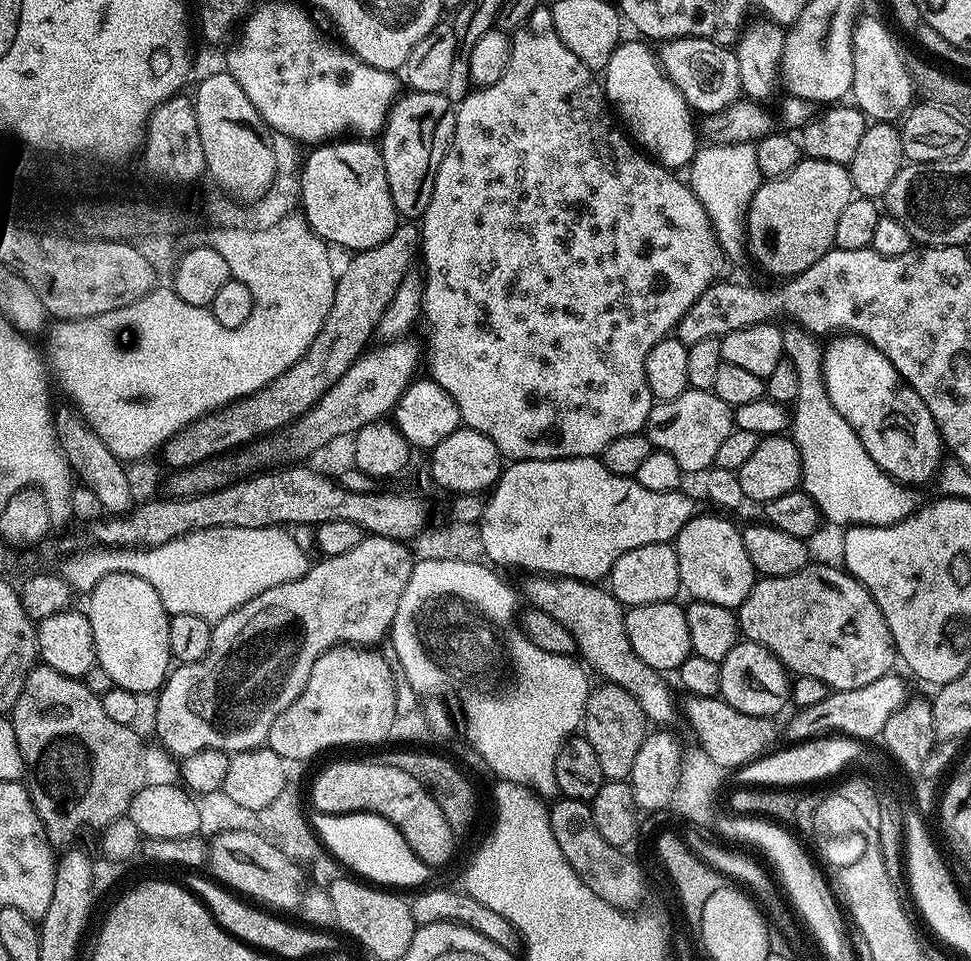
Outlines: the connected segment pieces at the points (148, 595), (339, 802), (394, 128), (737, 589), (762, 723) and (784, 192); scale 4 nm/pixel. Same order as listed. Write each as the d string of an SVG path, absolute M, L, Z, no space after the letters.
M106 574L87 593L86 615L90 630L94 630L96 663L110 674L113 685L137 694L159 693L164 687L174 661L170 650L168 611L158 598L158 590L134 574Z
M340 760L317 774L316 781L312 784L312 804L317 813L325 812L326 815L346 815L348 812L371 812L380 815L401 832L402 838L414 854L432 870L442 867L456 852L457 837L442 815L442 806L438 806L438 802L434 802L434 798L424 789L422 782L418 782L418 778L410 778L406 770L398 770L394 766L386 766L379 762L371 764L368 760Z
M405 91L388 109L388 121L382 133L382 151L386 166L386 182L390 182L390 198L394 198L397 213L405 221L421 219L434 194L434 178L438 166L452 140L456 108L442 92Z
M697 514L693 516L690 522L686 522L686 526L682 526L682 530L675 538L674 547L676 549L676 553L678 554L678 574L680 575L680 587L685 593L687 591L689 592L689 597L691 597L692 600L714 602L714 606L726 606L727 608L736 610L739 609L740 604L750 594L750 590L757 582L758 573L755 566L753 566L753 564L750 562L750 554L746 554L746 546L742 542L740 534L741 529L739 527L735 528L730 521L723 520L723 518L720 516L703 516L703 514Z
M688 696L688 720L700 739L699 745L715 762L727 770L739 770L745 764L765 755L780 736L780 728L771 716L751 716L734 710L723 700L714 696Z
M802 158L790 174L764 180L748 207L746 252L764 272L791 278L810 270L834 247L838 217L854 199L852 179L845 165Z

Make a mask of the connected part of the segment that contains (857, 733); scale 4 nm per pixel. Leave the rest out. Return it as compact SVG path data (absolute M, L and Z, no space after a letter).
M896 675L883 676L870 682L870 686L862 686L858 690L829 691L828 696L822 698L822 702L799 709L790 724L791 739L799 742L829 734L853 736L861 742L872 740L875 736L877 739L883 733L886 722L890 722L890 714L897 712L910 699L907 682Z

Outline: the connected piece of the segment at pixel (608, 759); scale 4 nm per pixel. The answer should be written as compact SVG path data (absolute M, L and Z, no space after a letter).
M601 683L601 688L593 687L588 693L588 701L584 707L582 735L594 746L594 754L598 754L598 766L602 766L605 781L628 780L632 775L634 757L642 746L645 736L650 732L650 721L645 716L642 706L634 702L626 690L617 684Z

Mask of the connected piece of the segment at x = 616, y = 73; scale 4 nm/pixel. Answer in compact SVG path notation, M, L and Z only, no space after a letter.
M635 39L621 42L614 54L610 54L610 62L602 69L602 87L607 103L614 112L616 107L615 115L618 120L620 115L619 123L626 129L627 135L657 164L669 170L683 169L691 165L698 151L697 121L696 124L692 121L692 109L671 78L664 73L657 53L653 49L651 52L643 39Z

